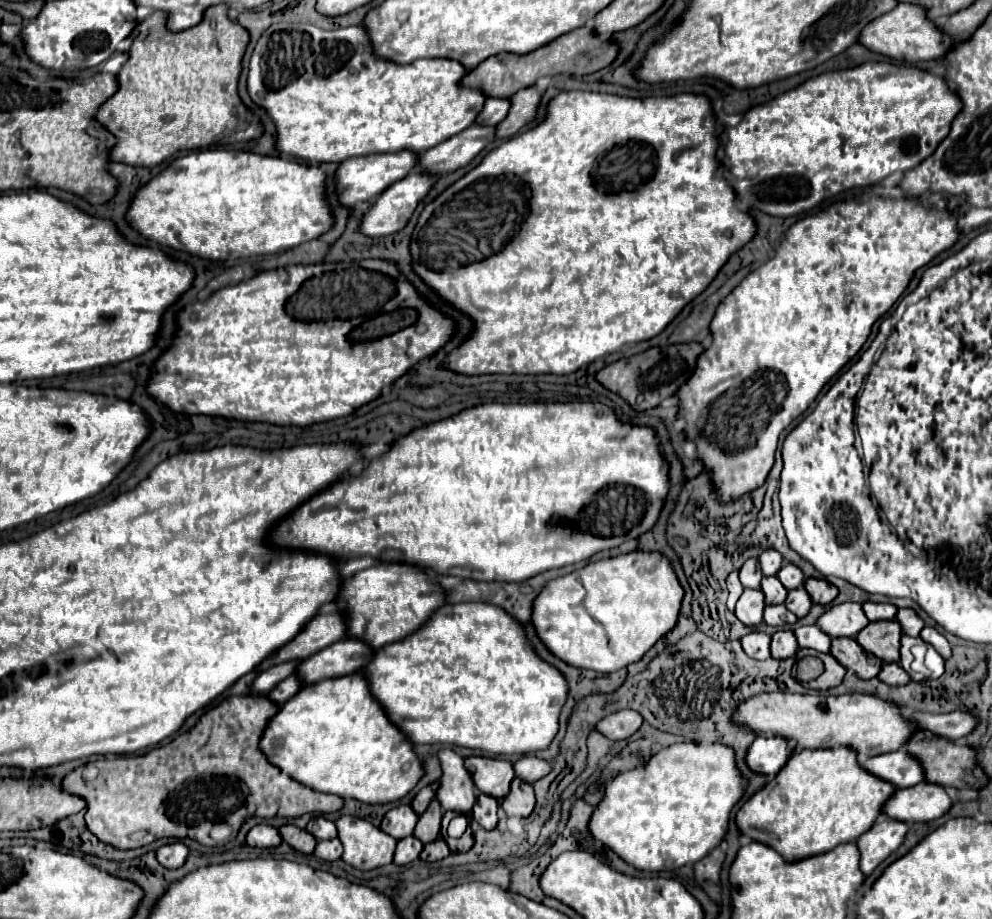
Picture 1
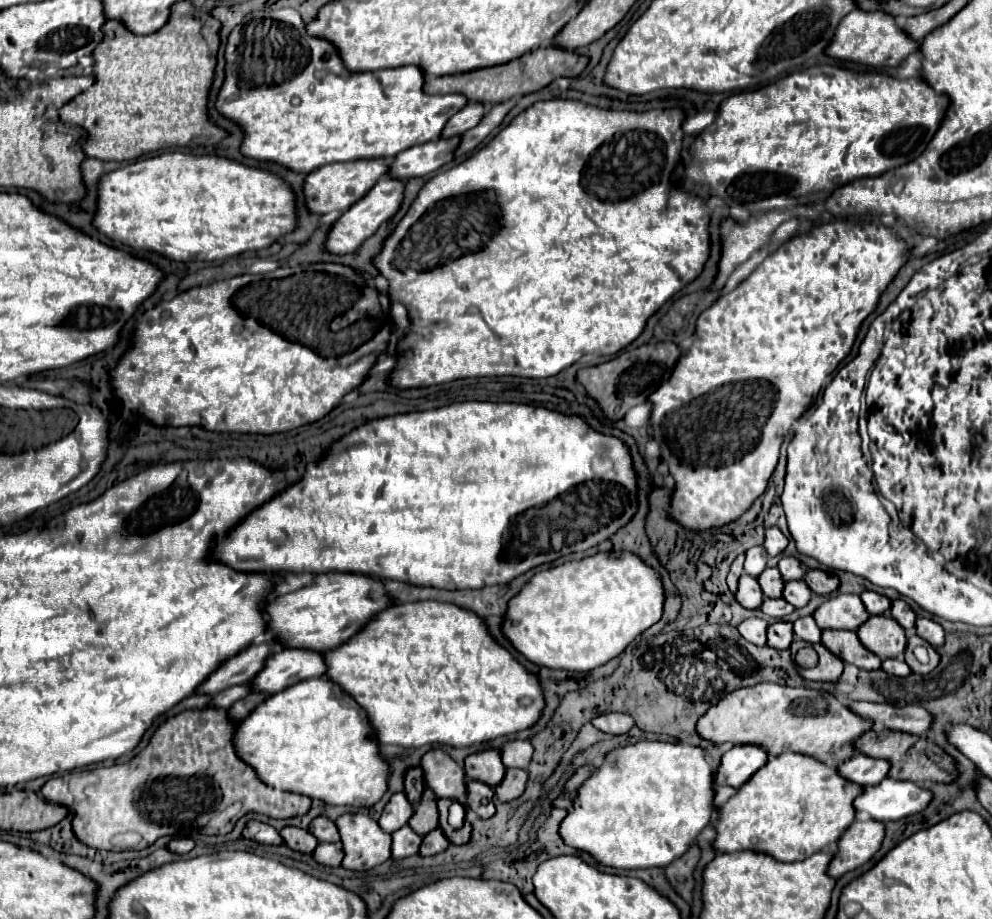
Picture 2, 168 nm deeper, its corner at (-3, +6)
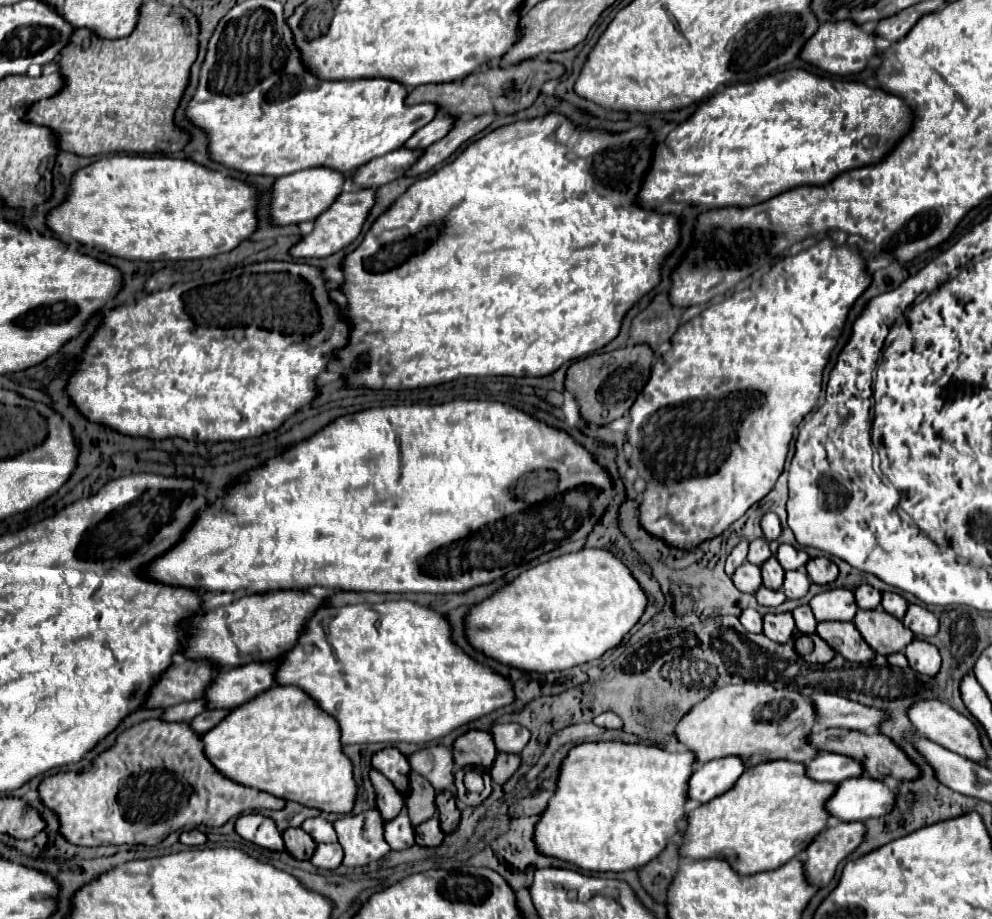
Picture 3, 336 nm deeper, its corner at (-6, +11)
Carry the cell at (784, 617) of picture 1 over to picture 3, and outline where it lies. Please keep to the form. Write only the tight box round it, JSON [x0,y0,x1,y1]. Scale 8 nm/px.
[756,586,786,608]

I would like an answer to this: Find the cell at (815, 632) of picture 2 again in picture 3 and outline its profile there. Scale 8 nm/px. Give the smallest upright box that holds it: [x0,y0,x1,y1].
[792,604,818,634]

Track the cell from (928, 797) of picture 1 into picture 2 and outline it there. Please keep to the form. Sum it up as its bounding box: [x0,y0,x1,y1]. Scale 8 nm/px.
[853,779,931,823]

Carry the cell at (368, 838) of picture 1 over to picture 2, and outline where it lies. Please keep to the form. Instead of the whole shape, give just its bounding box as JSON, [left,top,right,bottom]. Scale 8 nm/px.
[337,813,391,871]

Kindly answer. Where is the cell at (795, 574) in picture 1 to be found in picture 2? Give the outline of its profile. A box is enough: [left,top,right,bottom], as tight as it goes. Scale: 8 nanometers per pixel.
[777,557,807,581]

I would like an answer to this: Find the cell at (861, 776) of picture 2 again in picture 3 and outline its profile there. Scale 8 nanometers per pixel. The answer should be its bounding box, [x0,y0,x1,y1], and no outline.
[808,752,864,782]

